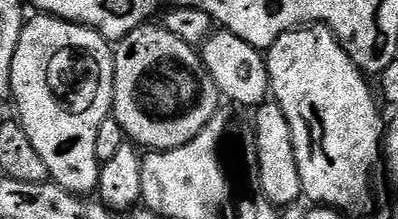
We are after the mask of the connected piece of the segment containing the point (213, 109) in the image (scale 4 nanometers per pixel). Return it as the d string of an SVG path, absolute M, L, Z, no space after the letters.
M145 25L131 31L114 47L114 93L112 94L111 118L123 128L123 134L137 148L148 151L169 151L186 145L206 124L214 118L222 103L222 96L216 90L210 73L204 68L204 60L197 48L178 41L162 25Z

